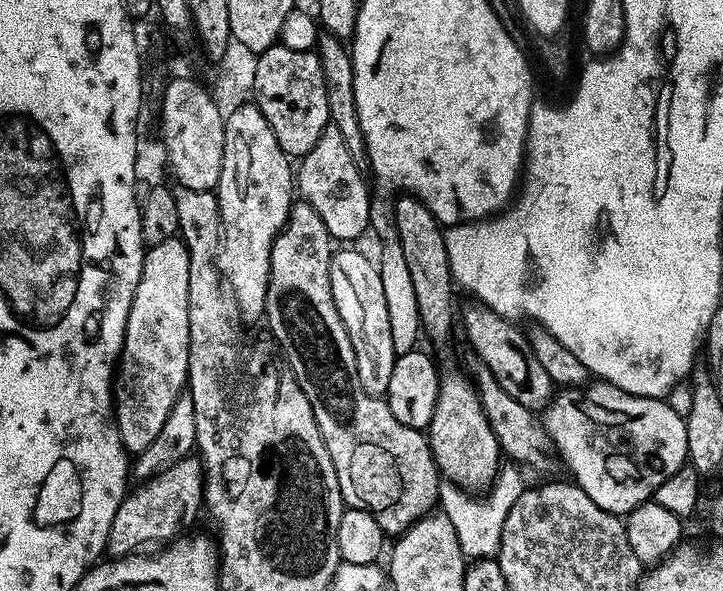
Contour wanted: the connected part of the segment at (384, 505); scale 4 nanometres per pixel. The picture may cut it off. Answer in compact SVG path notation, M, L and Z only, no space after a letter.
M303 202L293 203L287 224L272 243L272 273L268 279L264 316L273 338L280 343L280 352L289 370L310 402L310 410L314 410L314 422L318 422L322 442L326 442L326 450L330 450L330 462L334 462L345 505L349 508L363 505L376 519L378 526L382 526L385 534L395 538L437 507L436 500L441 499L442 477L427 435L421 429L402 426L402 422L394 418L387 399L371 396L362 390L362 382L358 382L354 346L350 346L350 334L346 334L346 326L342 326L342 318L332 301L328 271L333 251L333 241L326 230L326 222L318 218L318 210Z

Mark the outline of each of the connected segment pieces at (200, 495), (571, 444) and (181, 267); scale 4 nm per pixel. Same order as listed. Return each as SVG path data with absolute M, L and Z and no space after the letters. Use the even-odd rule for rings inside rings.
M189 458L187 460L179 460L175 468L170 468L151 479L137 485L124 497L122 503L119 504L118 513L115 514L114 520L110 526L110 534L107 535L107 546L105 553L112 558L123 558L133 555L139 551L140 546L150 542L172 542L181 535L180 523L187 516L201 515L202 505L204 504L204 472L199 459Z
M592 382L589 383L587 387L565 388L557 391L555 395L553 395L551 404L544 409L542 419L544 421L544 429L550 434L553 449L558 453L563 467L565 469L569 468L569 470L572 471L571 479L595 504L602 506L602 510L612 512L621 518L627 517L629 512L633 512L638 506L642 506L646 501L653 499L658 490L658 486L662 486L662 482L669 480L678 469L688 464L686 426L684 425L685 417L679 416L668 404L667 399L664 398L655 400L654 398L646 398L645 396L635 396L613 384Z
M177 238L158 242L145 251L142 274L138 278L138 290L134 290L134 302L130 306L130 318L126 318L126 334L120 358L114 373L112 398L116 413L116 425L124 448L129 454L139 454L158 438L166 416L174 402L185 391L190 362L189 323L189 269L190 258L183 240Z

